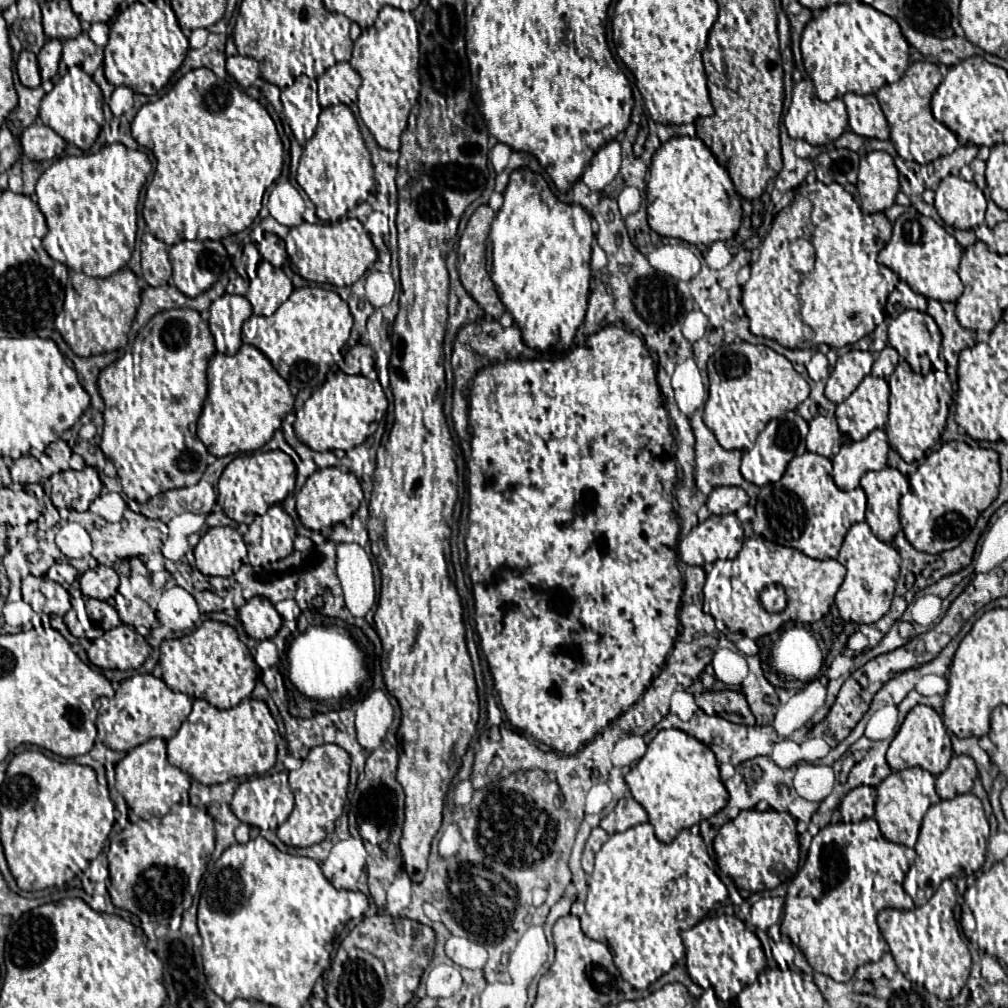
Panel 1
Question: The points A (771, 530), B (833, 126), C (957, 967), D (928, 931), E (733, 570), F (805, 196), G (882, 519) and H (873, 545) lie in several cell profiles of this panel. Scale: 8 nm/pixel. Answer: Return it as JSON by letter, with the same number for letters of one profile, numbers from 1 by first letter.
{"A":1,"B":2,"C":3,"D":3,"E":4,"F":5,"G":6,"H":7}

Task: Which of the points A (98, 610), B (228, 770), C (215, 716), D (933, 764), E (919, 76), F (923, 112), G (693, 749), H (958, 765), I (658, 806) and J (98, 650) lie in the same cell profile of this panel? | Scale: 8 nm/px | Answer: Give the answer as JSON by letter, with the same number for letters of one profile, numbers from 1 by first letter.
{"A":1,"B":2,"C":2,"D":3,"E":4,"F":4,"G":5,"H":6,"I":5,"J":7}

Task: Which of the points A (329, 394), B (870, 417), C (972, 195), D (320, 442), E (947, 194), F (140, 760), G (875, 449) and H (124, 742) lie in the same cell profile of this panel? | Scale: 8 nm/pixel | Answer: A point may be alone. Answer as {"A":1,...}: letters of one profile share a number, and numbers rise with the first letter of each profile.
{"A":1,"B":2,"C":3,"D":1,"E":3,"F":4,"G":5,"H":6}

